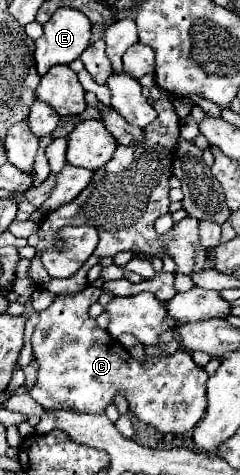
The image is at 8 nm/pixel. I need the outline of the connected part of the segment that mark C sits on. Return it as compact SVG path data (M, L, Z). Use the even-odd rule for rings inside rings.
M88 285L86 289L72 293L72 295L58 295L54 303L40 313L40 321L32 335L34 357L40 365L38 381L30 395L38 405L44 409L68 409L76 413L104 413L106 407L114 401L120 393L126 397L130 411L144 421L146 425L154 427L160 433L186 433L202 419L206 411L206 379L208 373L194 363L192 355L184 349L178 349L172 355L146 355L144 363L136 361L116 339L112 339L106 331L96 327L96 321L90 319L88 307L98 301L102 289Z

